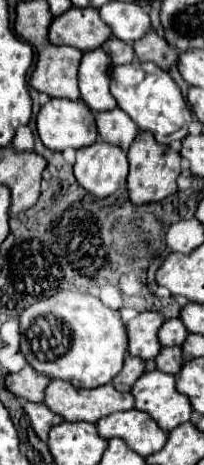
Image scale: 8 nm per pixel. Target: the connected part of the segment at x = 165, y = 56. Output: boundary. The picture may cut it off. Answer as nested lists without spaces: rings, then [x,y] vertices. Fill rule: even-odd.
[[[153,30],[147,32],[147,36],[143,36],[141,40],[137,40],[133,48],[135,48],[135,56],[139,62],[153,62],[165,72],[171,68],[173,62],[177,62],[177,56],[179,56],[179,52],[173,50],[165,42],[165,38]]]

